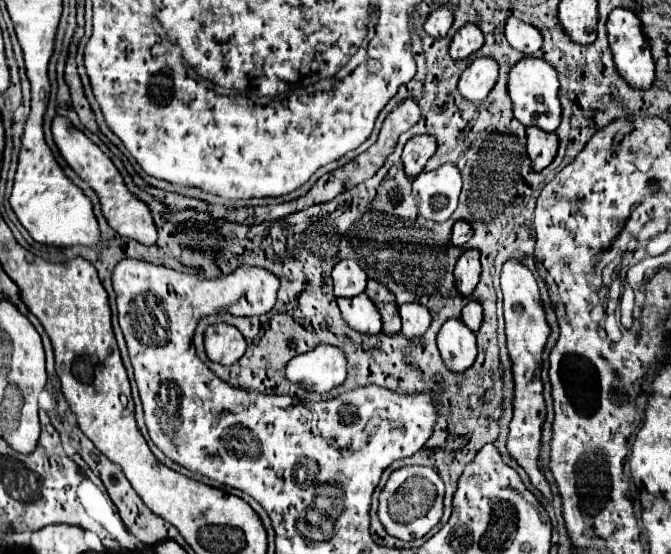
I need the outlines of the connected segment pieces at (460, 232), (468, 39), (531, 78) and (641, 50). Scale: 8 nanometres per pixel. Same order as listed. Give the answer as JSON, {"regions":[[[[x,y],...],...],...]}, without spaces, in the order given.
{"regions":[[[[457,221],[457,223],[453,225],[453,235],[451,235],[451,241],[453,241],[455,245],[465,245],[465,243],[471,239],[471,235],[473,235],[471,225],[469,225],[467,221]]],[[[469,23],[465,27],[461,27],[449,47],[449,53],[453,59],[467,59],[469,55],[473,55],[477,49],[481,49],[483,45],[483,33],[477,25]]],[[[521,59],[509,73],[509,97],[513,101],[513,115],[523,125],[539,127],[543,131],[555,131],[561,123],[559,101],[559,77],[553,65],[543,59]]],[[[617,7],[609,15],[607,31],[609,31],[609,45],[611,45],[611,51],[613,51],[613,57],[615,57],[615,65],[621,73],[621,77],[631,87],[637,87],[637,89],[651,87],[651,83],[655,79],[655,63],[653,63],[653,57],[651,57],[649,41],[645,39],[643,29],[641,29],[641,19],[637,19],[637,15],[633,11]]]]}

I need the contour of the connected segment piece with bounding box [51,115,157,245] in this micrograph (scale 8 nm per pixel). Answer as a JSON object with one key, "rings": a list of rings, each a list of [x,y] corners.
{"rings":[[[55,115],[55,119],[51,121],[51,133],[53,133],[53,141],[55,141],[59,153],[63,155],[63,159],[67,161],[67,165],[97,193],[97,197],[101,201],[101,213],[107,219],[107,223],[111,225],[111,229],[115,229],[119,235],[125,235],[133,241],[153,245],[157,241],[157,229],[155,229],[151,211],[141,199],[137,199],[133,193],[129,193],[129,189],[123,183],[123,177],[119,175],[119,171],[115,169],[111,159],[93,141],[89,141],[79,129],[75,129],[67,117]]]}

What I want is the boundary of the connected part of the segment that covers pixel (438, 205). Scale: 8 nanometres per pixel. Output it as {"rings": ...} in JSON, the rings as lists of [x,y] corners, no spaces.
{"rings":[[[445,163],[435,171],[421,171],[413,181],[413,195],[423,217],[443,223],[457,209],[461,193],[461,173],[455,163]]]}

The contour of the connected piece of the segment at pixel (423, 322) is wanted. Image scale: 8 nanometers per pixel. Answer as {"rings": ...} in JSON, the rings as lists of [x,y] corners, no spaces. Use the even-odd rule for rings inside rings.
{"rings":[[[403,303],[399,305],[401,311],[401,321],[403,321],[403,329],[401,333],[409,339],[413,337],[421,337],[429,325],[431,325],[431,311],[429,307],[421,305],[421,303]]]}

